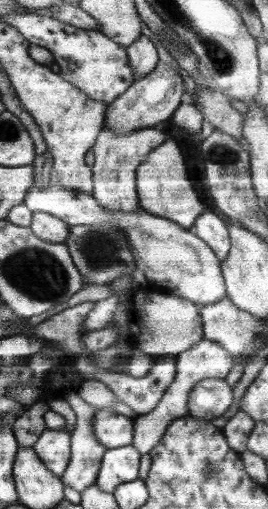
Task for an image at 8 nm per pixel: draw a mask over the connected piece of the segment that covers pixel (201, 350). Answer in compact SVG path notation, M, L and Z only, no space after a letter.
M204 338L191 349L184 353L179 353L175 357L176 375L170 387L163 393L159 404L147 414L138 415L135 418L135 434L132 445L140 451L141 454L147 454L160 444L164 434L168 430L168 426L173 421L187 416L189 406L189 394L197 383L208 378L225 379L229 371L235 364L234 356L225 350L218 342L213 342L212 339Z

